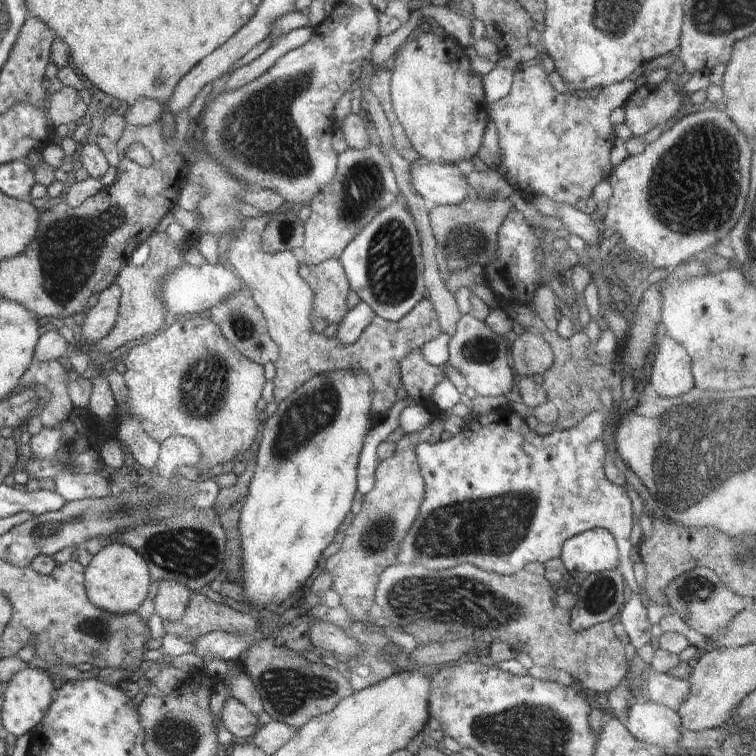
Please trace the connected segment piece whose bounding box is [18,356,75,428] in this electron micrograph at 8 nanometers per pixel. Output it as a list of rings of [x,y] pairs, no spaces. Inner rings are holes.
[[[32,356],[28,370],[19,381],[19,388],[33,387],[44,392],[43,403],[37,410],[42,425],[47,428],[56,427],[64,422],[75,407],[68,398],[68,375],[64,370],[65,361],[50,360],[42,362]]]

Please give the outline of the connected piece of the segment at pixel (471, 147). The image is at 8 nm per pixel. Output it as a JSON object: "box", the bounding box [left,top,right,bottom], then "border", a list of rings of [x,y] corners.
{"box":[390,28,490,166],"border":[[[433,28],[427,32],[423,31],[422,34],[418,34],[416,38],[410,38],[410,40],[405,41],[402,44],[401,49],[395,54],[395,67],[391,70],[390,96],[391,103],[393,104],[393,111],[395,112],[398,122],[402,125],[410,144],[414,147],[414,150],[418,152],[420,159],[423,161],[446,163],[457,166],[458,162],[462,162],[462,160],[471,160],[475,157],[478,150],[480,150],[484,136],[484,129],[487,122],[490,120],[488,102],[483,89],[483,80],[479,74],[471,69],[470,58],[468,57],[465,48],[452,37],[443,34],[439,29]]]}

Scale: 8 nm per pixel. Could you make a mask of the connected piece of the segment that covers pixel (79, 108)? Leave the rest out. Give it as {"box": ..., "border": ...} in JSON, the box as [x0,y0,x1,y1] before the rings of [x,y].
{"box":[46,86,90,129],"border":[[[62,86],[58,92],[53,91],[48,106],[46,117],[52,129],[62,124],[73,128],[76,122],[90,110],[79,92],[70,86]]]}

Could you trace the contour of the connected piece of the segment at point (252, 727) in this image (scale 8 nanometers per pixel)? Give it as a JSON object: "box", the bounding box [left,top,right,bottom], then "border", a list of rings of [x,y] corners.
{"box":[219,698,260,741],"border":[[[228,698],[219,714],[224,728],[228,728],[236,741],[251,740],[260,728],[257,716],[236,698]]]}

